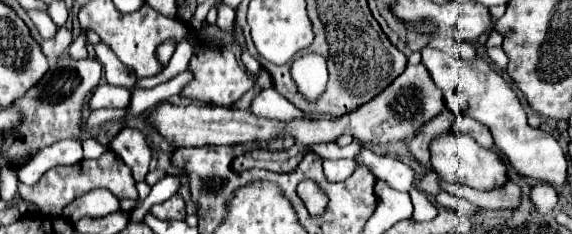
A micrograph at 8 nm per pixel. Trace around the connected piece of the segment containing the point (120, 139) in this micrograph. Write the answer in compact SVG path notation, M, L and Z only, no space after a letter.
M123 126L109 142L109 148L131 168L131 174L137 182L145 180L151 162L151 148L147 138L137 128Z

